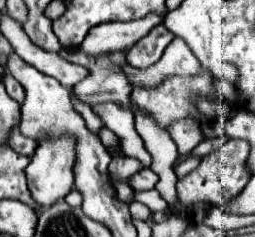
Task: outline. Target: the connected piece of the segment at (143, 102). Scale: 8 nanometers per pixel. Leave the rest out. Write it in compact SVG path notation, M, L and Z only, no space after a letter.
M201 67L201 73L195 77L165 77L163 83L155 87L133 87L131 91L131 111L143 113L151 117L163 131L169 131L169 127L179 119L197 119L197 107L191 101L191 97L207 97L213 99L213 73L207 67Z

